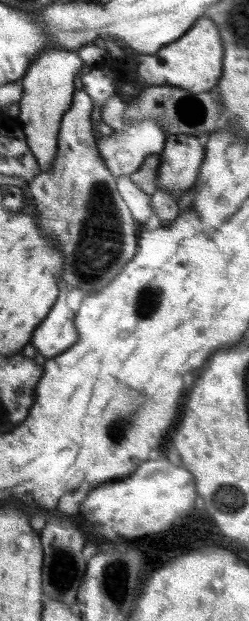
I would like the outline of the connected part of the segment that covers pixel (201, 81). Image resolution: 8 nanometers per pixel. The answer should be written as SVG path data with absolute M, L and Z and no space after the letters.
M198 18L196 23L175 42L162 46L155 54L139 54L135 67L136 79L141 85L172 86L192 93L212 90L223 72L224 48L216 25L210 19Z

